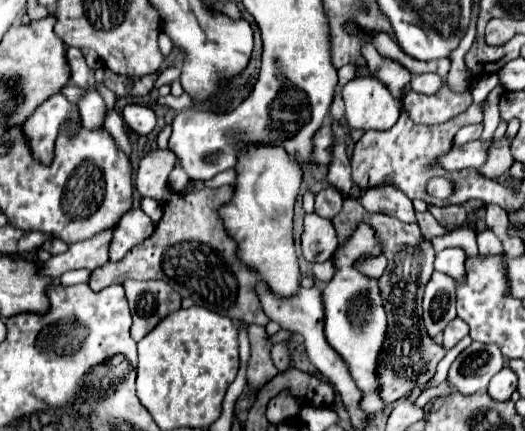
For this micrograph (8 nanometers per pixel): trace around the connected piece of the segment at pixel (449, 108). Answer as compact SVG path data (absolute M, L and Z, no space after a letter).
M444 82L436 94L416 94L404 92L402 94L402 108L412 118L414 124L438 124L446 122L448 118L464 112L472 104L470 90L466 92L452 92Z

